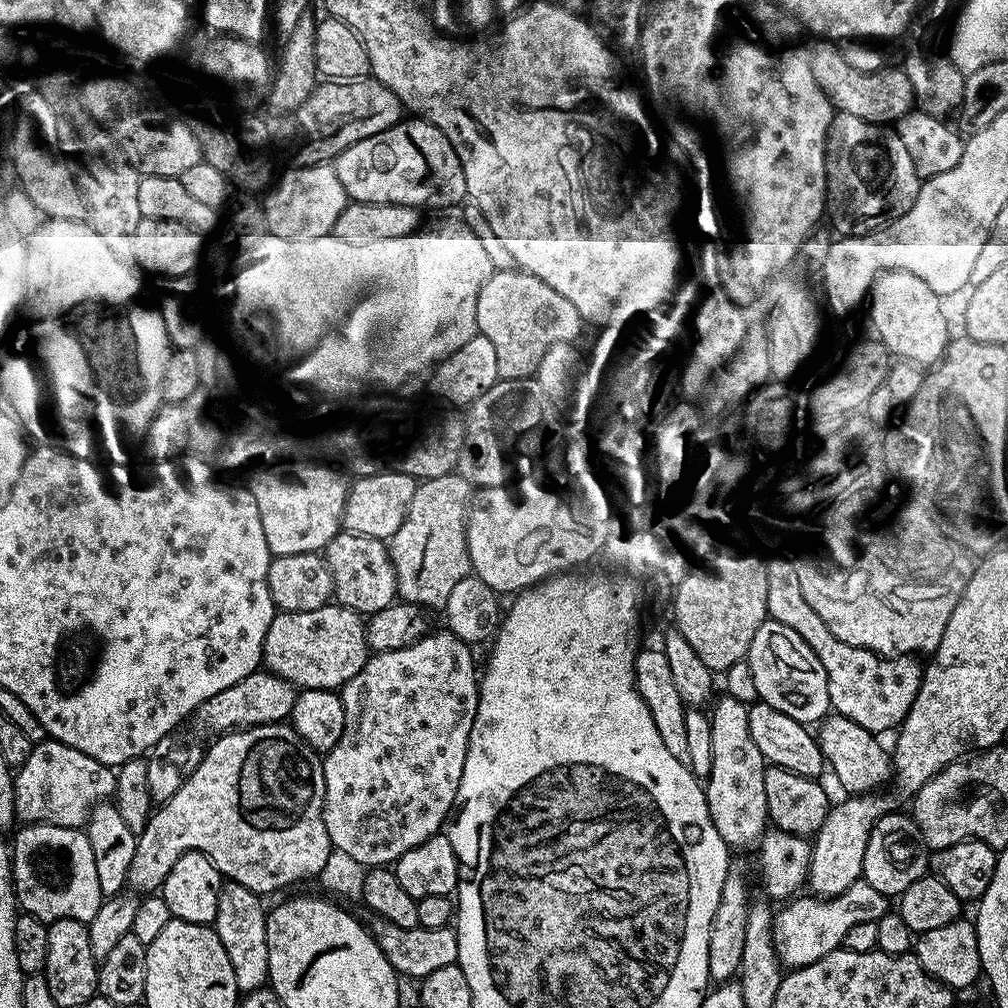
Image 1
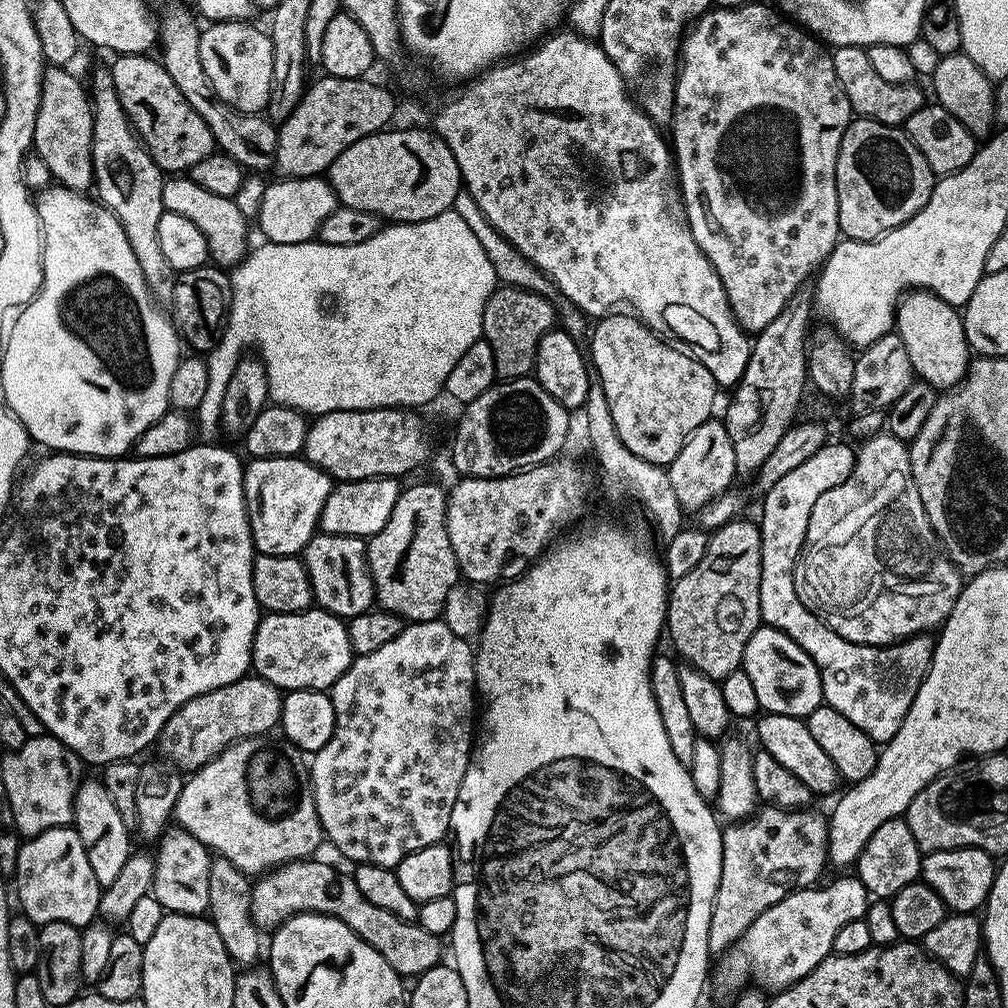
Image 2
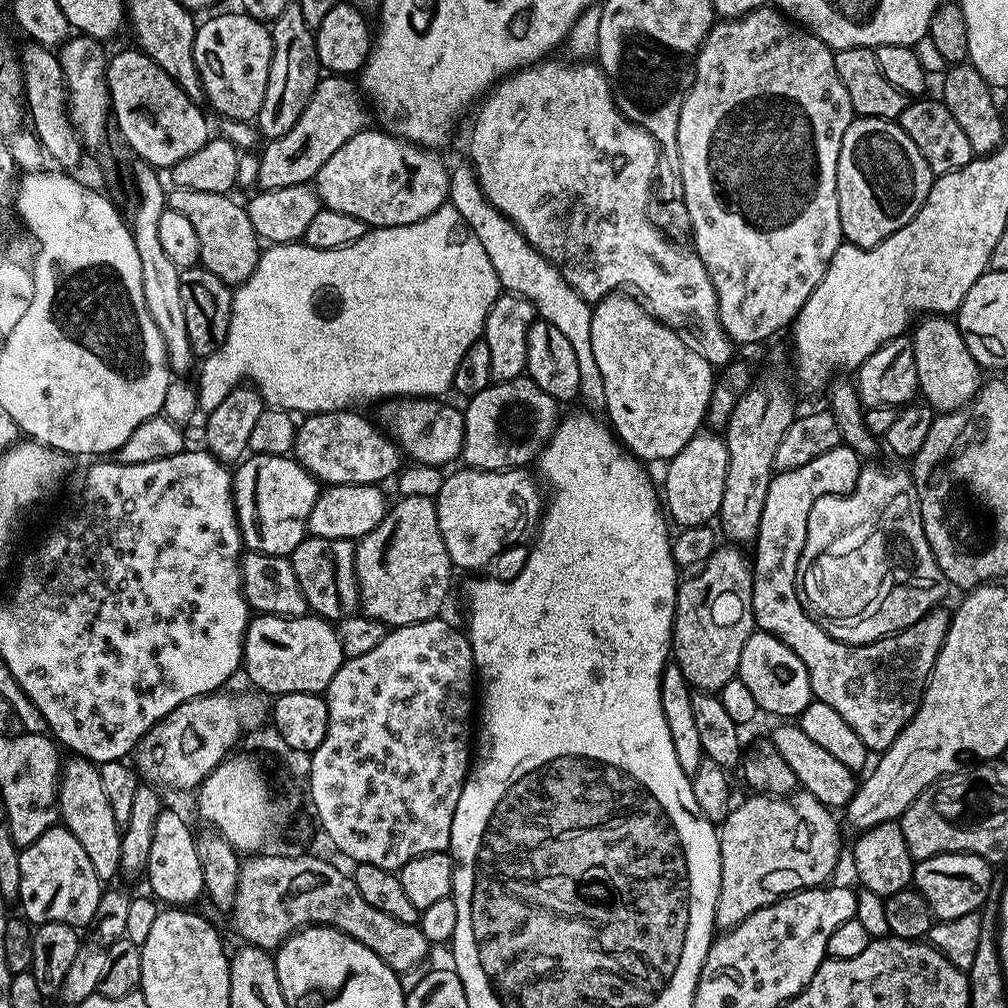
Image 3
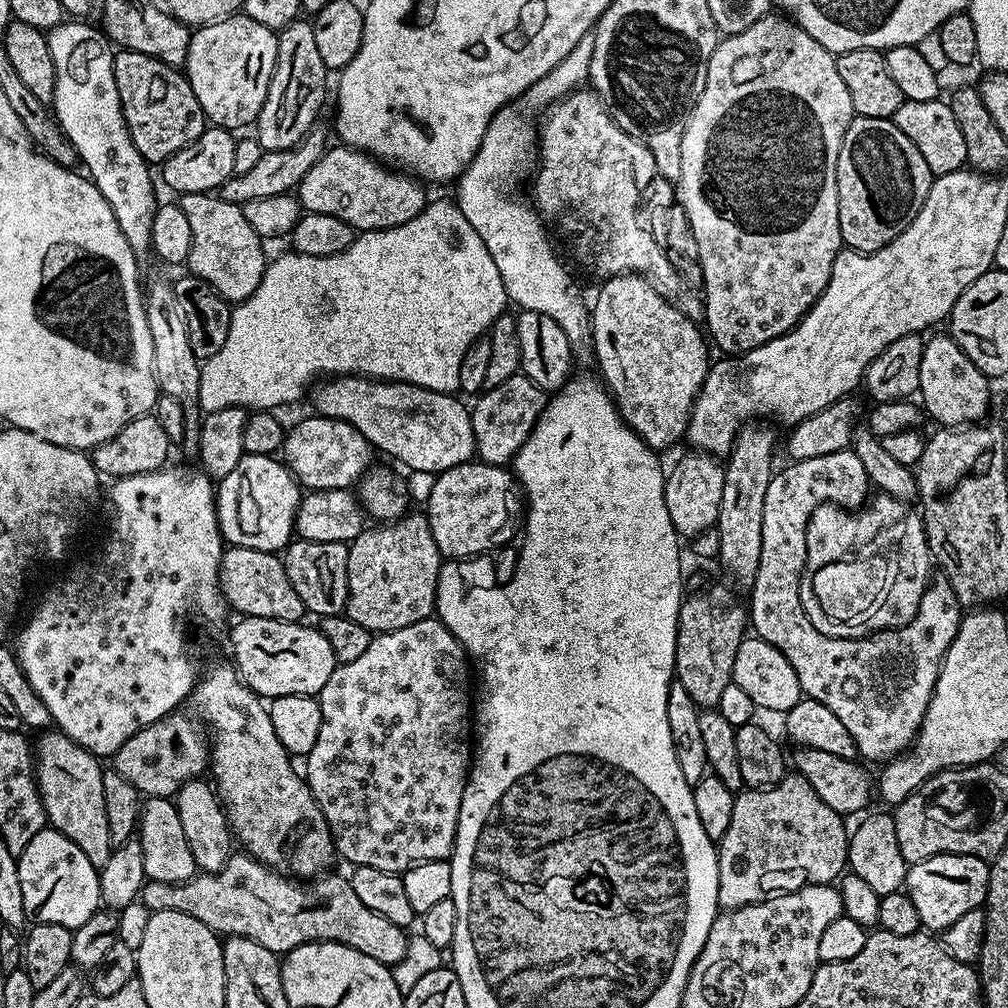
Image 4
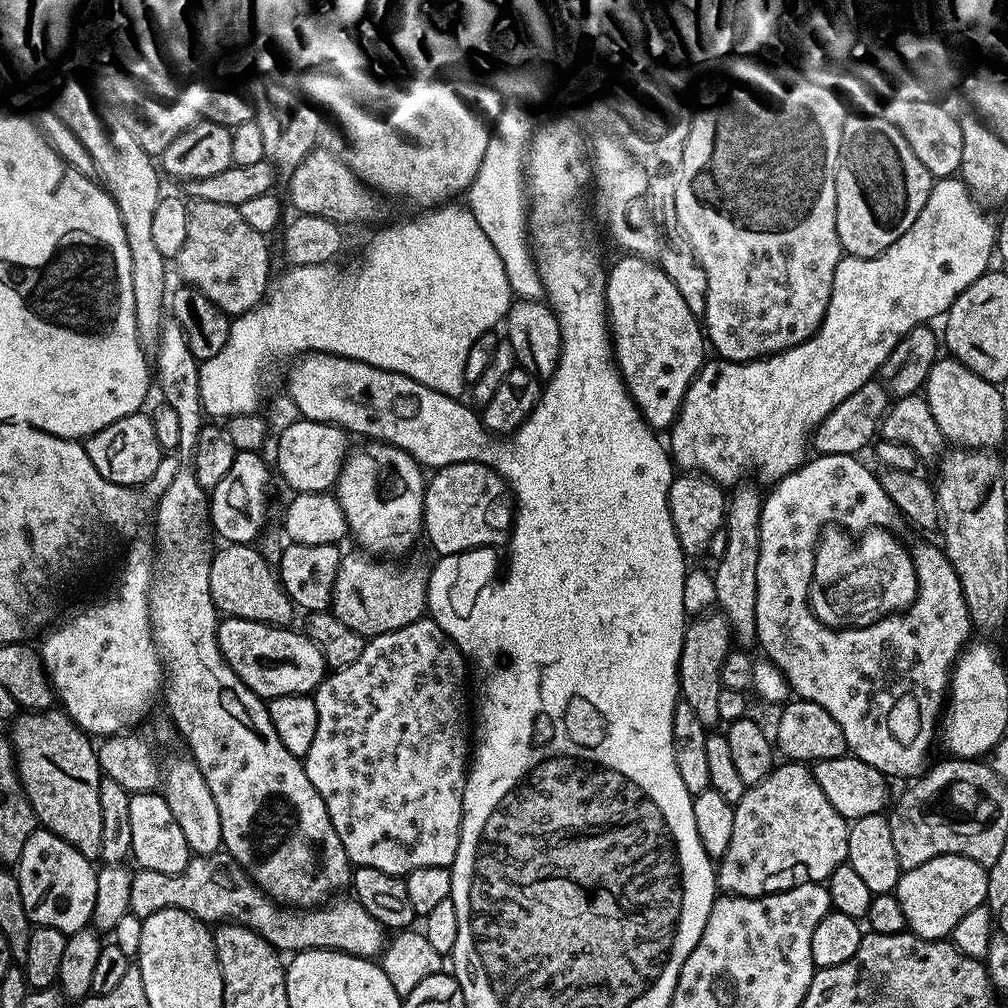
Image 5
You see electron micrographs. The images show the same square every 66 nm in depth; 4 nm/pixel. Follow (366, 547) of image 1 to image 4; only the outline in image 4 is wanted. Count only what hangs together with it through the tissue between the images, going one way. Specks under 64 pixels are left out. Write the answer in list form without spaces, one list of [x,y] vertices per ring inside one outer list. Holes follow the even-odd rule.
[[[293,539],[282,552],[282,566],[294,592],[302,598],[305,609],[316,618],[338,616],[348,606],[348,544],[342,542],[310,542]]]

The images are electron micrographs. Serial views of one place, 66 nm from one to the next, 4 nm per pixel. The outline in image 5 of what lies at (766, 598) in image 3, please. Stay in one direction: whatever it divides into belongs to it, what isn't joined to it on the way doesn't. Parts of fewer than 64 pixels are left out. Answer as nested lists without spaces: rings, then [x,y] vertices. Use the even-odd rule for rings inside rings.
[[[813,455],[798,470],[777,480],[772,492],[763,497],[760,516],[760,545],[757,570],[756,640],[764,647],[767,659],[786,678],[789,689],[799,699],[813,700],[838,722],[848,743],[848,752],[889,778],[916,778],[929,763],[928,751],[938,736],[938,721],[946,703],[952,665],[973,635],[962,586],[943,547],[932,544],[911,545],[916,567],[916,600],[902,612],[883,616],[865,628],[827,628],[808,605],[808,584],[814,570],[816,542],[825,528],[835,525],[852,534],[869,529],[887,529],[898,520],[890,494],[882,490],[880,477],[860,461],[859,455]]]

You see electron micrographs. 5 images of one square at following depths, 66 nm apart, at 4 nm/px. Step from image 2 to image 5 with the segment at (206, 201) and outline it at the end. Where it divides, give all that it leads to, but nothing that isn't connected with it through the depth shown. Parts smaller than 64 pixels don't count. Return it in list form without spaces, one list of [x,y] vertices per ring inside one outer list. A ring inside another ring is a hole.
[[[198,200],[188,204],[186,242],[174,257],[185,285],[202,290],[229,318],[249,312],[265,299],[270,287],[269,241],[242,219],[239,208]]]

